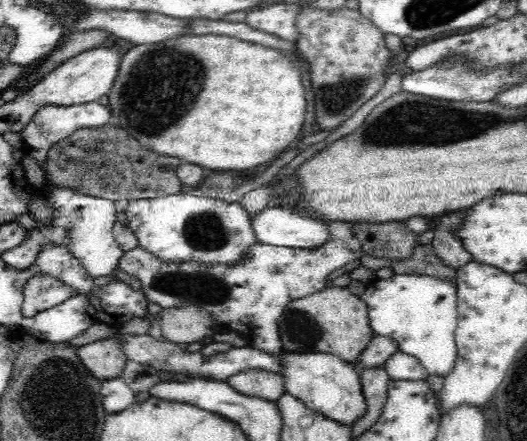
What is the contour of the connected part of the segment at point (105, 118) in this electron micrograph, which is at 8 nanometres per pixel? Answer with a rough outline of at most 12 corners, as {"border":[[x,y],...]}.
{"border":[[99,102],[41,106],[19,132],[23,154],[47,170],[47,154],[77,130],[101,128]]}

